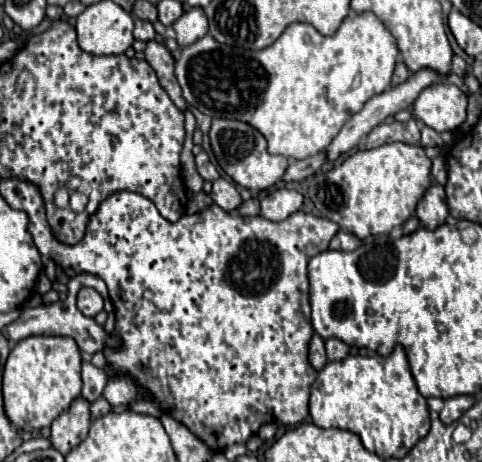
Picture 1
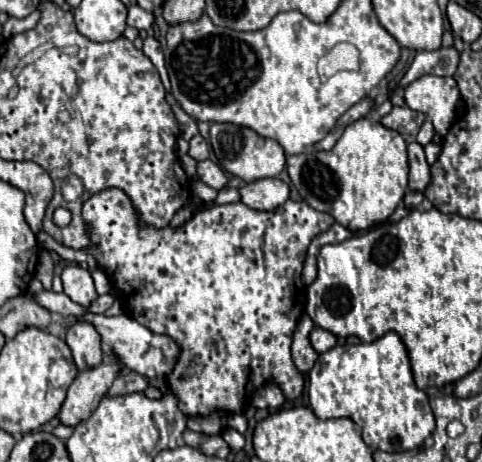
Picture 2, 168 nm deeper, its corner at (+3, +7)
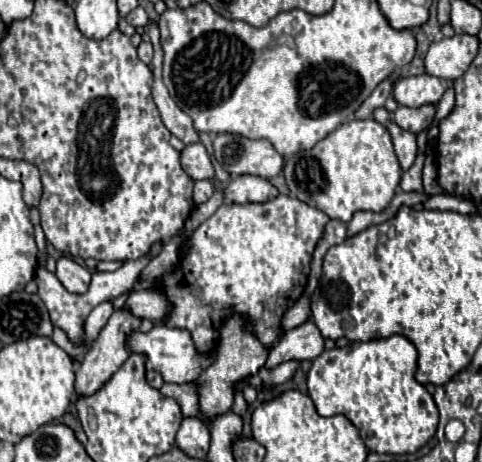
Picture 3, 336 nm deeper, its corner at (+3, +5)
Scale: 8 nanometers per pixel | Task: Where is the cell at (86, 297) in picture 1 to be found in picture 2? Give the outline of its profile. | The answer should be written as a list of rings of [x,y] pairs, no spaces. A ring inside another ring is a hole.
[[[80,265],[64,267],[62,285],[64,285],[64,293],[80,305],[90,305],[98,297],[90,271],[82,269]]]

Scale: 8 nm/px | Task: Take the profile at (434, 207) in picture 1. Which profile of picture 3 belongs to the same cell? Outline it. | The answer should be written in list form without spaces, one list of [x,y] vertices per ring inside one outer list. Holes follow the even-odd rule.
[[[394,123],[388,125],[388,131],[392,135],[394,151],[396,151],[396,157],[400,161],[400,167],[410,169],[414,165],[414,159],[416,159],[416,135],[396,127]]]

